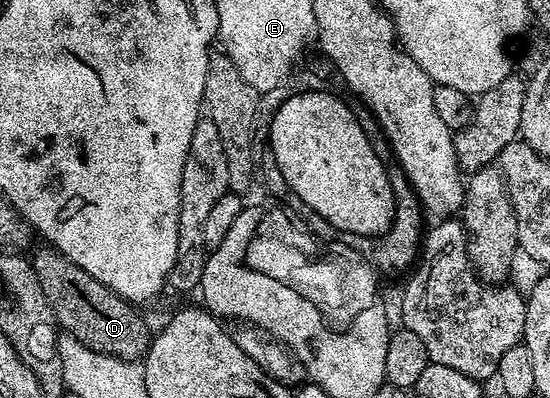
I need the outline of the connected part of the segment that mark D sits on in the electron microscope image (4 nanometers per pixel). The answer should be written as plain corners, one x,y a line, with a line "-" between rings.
48,247
41,248
34,257
31,256
30,262
57,326
95,352
132,362
141,360
147,354
152,333
141,315
136,313
137,308
59,252

